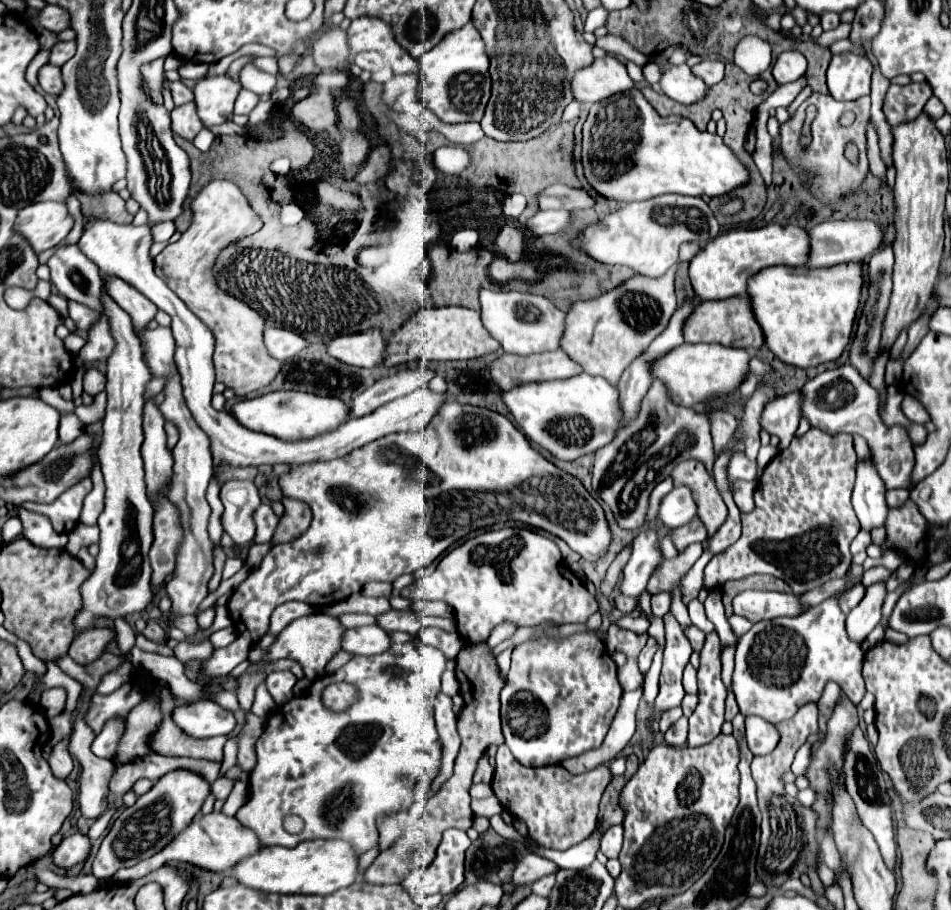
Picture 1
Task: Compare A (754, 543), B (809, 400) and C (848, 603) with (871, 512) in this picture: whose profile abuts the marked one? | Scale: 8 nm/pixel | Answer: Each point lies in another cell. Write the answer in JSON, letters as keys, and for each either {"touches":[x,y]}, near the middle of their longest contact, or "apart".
{"A":{"touches":[851,496]},"B":{"touches":[878,474]},"C":"apart"}

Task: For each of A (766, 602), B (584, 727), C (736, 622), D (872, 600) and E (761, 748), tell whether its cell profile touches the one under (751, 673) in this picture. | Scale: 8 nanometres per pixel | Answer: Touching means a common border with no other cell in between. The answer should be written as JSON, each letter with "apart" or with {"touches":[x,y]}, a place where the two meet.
{"A":{"touches":[781,616]},"B":"apart","C":{"touches":[747,631]},"D":{"touches":[847,633]},"E":{"touches":[762,717]}}

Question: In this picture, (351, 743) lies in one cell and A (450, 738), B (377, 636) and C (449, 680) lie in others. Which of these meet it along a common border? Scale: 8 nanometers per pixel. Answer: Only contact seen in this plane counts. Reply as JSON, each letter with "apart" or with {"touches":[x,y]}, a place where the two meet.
{"A":{"touches":[441,747]},"B":{"touches":[373,654]},"C":{"touches":[441,681]}}

